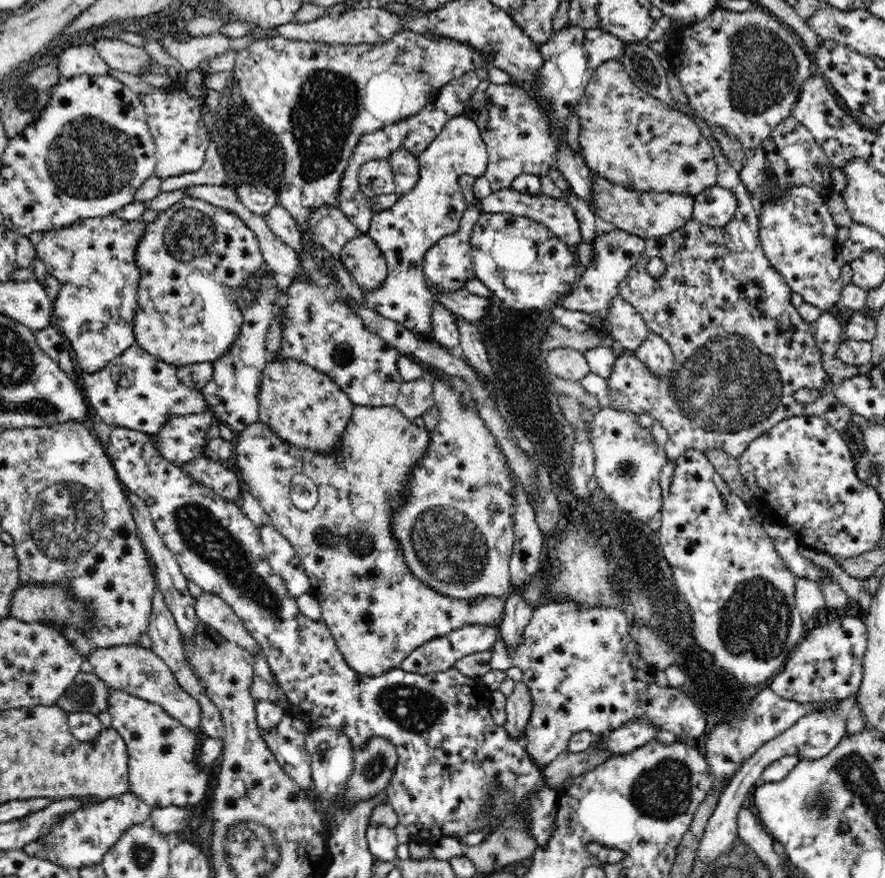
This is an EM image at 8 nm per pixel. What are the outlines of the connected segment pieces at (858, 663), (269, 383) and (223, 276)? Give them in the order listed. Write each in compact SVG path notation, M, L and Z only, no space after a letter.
M848 614L842 620L814 624L802 644L788 656L784 670L768 684L780 698L812 704L812 702L842 702L854 698L864 676L864 654L868 652L868 628L862 614Z
M268 360L262 374L264 378L258 394L260 422L268 424L282 442L314 454L336 456L344 442L344 430L356 408L348 394L342 392L330 376L298 360Z
M182 198L146 224L146 240L138 248L138 260L146 268L134 316L138 348L176 368L200 362L214 364L224 356L244 324L238 298L248 288L252 274L266 268L256 234L224 208Z

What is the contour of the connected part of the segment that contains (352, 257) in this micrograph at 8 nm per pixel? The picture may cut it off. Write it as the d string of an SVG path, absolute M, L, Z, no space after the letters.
M360 234L348 242L338 256L338 262L354 276L360 290L378 290L388 276L388 262L376 240Z

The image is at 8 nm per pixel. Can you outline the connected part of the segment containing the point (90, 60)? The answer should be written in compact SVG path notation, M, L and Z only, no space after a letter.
M80 46L80 48L68 48L58 62L58 70L62 80L76 78L80 74L90 76L110 76L110 66L100 58L96 48L92 46Z

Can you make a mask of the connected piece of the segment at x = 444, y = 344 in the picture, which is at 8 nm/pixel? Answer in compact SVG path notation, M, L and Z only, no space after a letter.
M434 302L430 332L432 332L434 340L438 342L438 346L448 352L452 352L456 346L460 346L460 330L454 320L454 314L446 306L442 306L442 302Z

